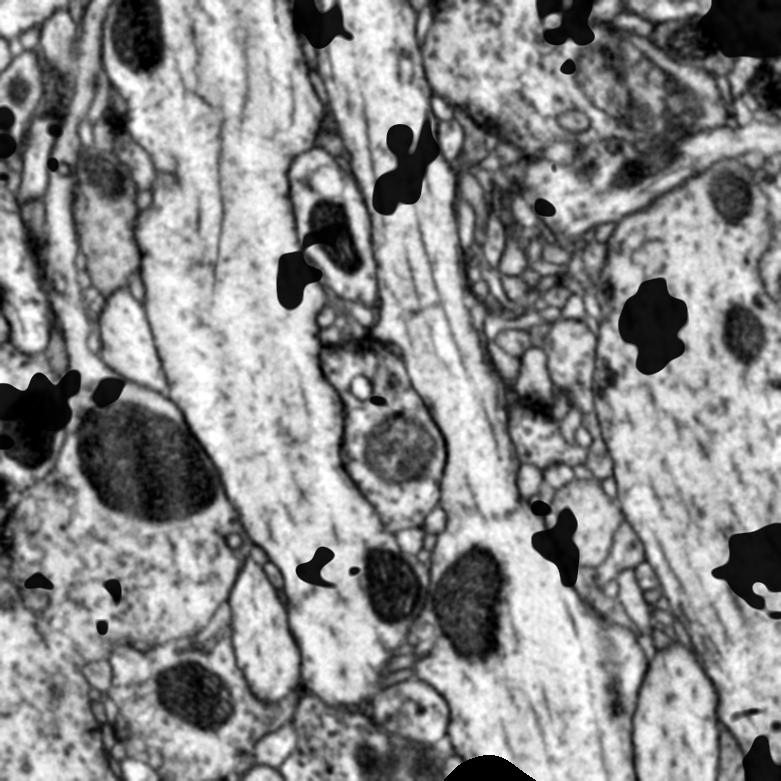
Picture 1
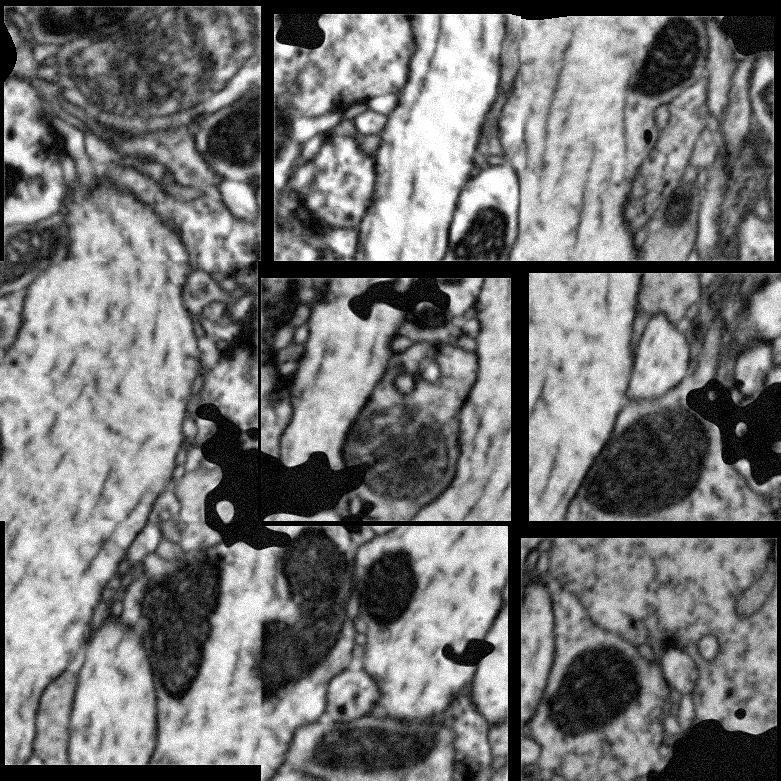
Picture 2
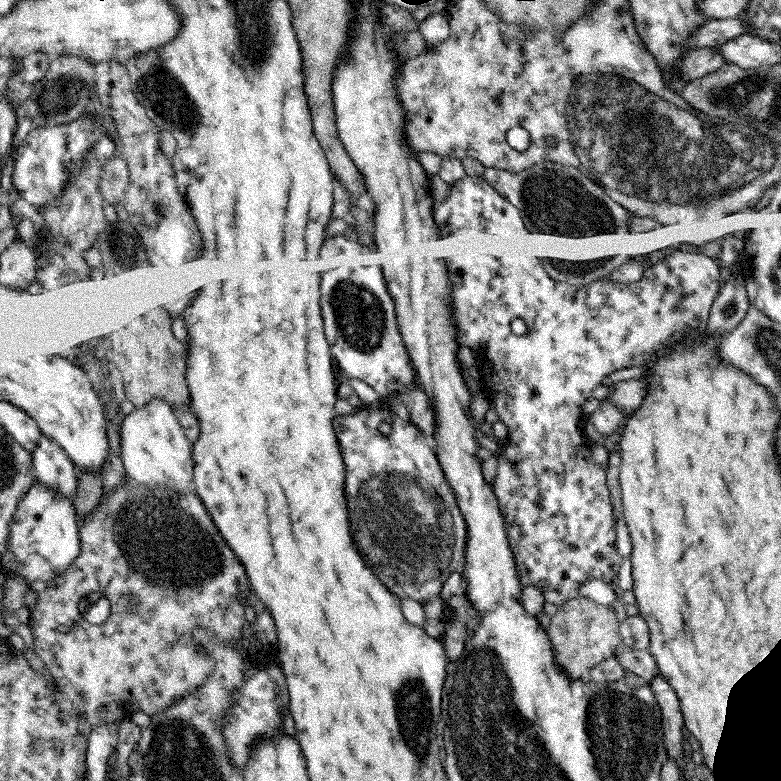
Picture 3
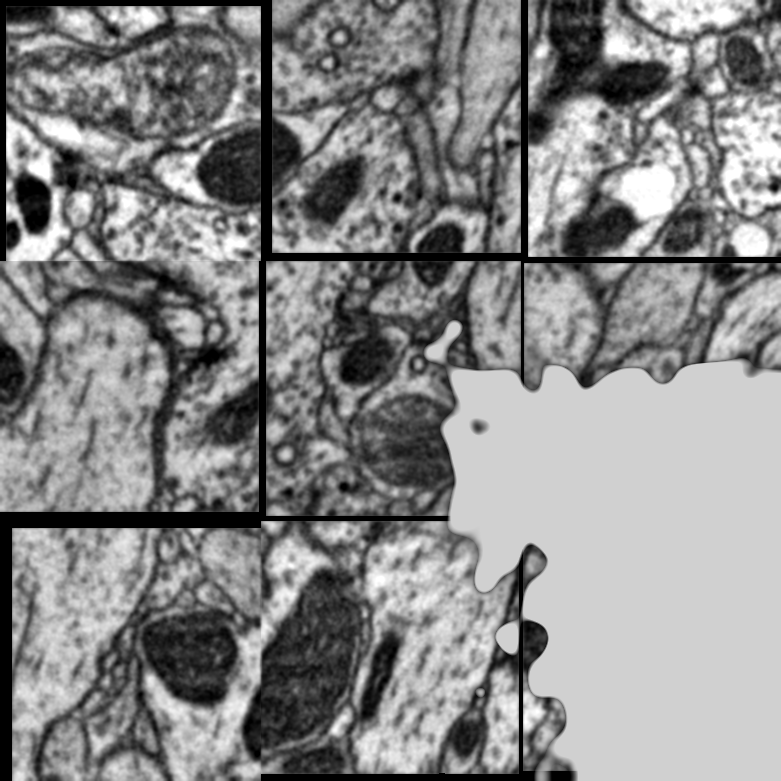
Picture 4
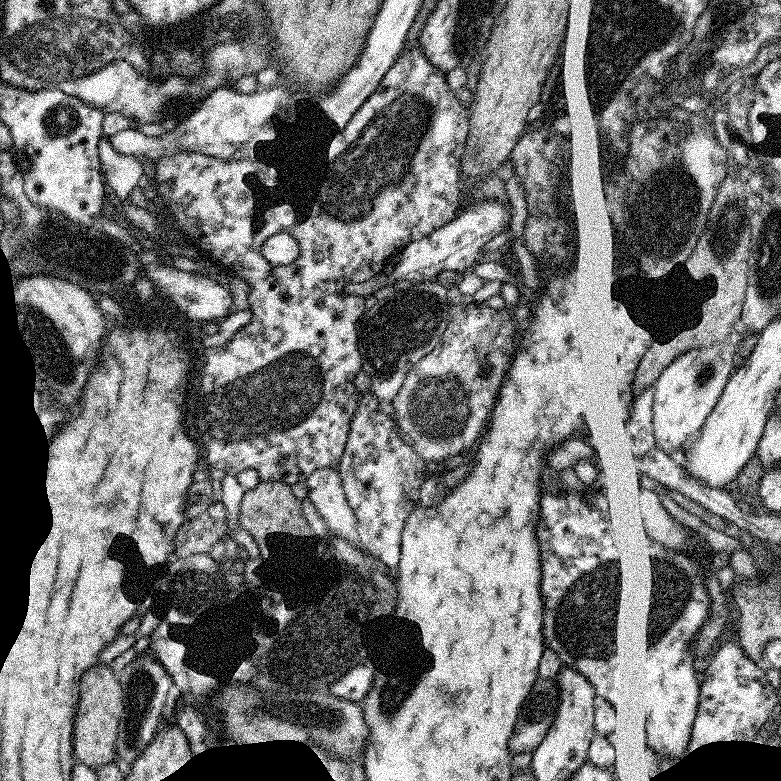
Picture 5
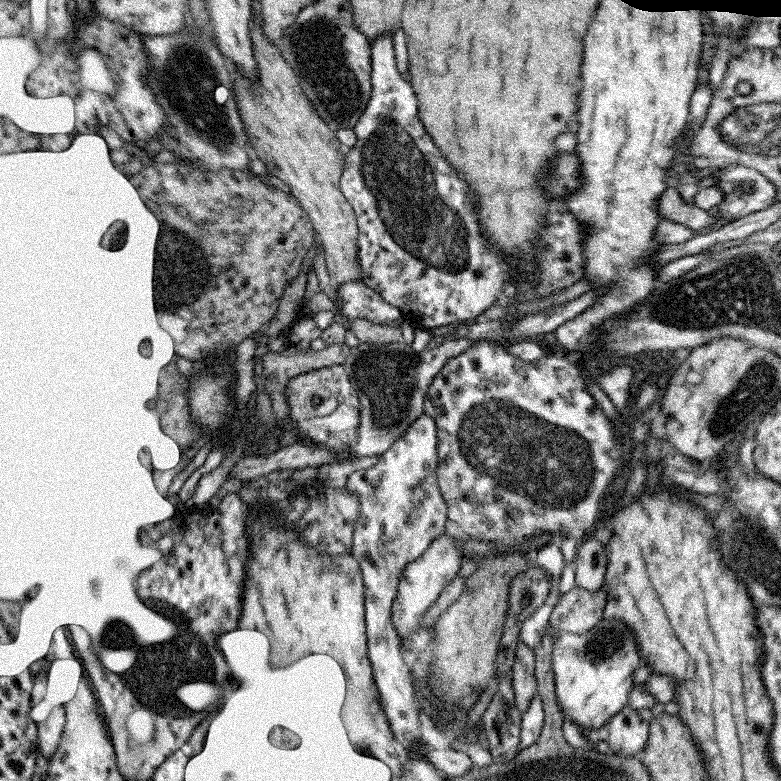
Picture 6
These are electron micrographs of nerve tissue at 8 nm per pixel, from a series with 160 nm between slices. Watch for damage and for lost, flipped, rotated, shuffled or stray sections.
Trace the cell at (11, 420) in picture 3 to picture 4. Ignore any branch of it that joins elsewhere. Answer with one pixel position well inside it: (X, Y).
(773, 352)

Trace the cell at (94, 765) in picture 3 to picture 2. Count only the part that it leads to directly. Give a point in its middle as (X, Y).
(677, 670)

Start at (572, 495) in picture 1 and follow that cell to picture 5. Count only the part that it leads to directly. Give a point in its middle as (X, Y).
(270, 512)

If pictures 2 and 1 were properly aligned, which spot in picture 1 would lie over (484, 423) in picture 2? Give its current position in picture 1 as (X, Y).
(311, 417)

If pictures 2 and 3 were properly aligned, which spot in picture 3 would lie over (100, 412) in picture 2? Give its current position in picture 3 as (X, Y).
(710, 533)

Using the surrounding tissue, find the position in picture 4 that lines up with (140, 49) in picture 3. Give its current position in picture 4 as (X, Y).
(678, 27)

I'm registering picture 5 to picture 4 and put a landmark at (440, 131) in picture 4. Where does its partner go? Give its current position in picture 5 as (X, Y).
(472, 105)

